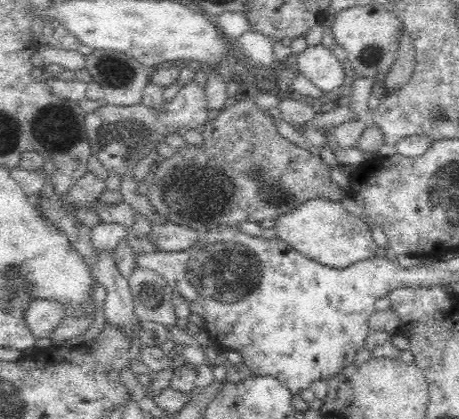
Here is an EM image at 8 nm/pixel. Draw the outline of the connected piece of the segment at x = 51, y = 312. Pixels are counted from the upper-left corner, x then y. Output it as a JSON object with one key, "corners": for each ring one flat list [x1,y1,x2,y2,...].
{"corners":[[37,299,24,309,25,323,37,339,46,341,67,317,64,307,55,300]]}

